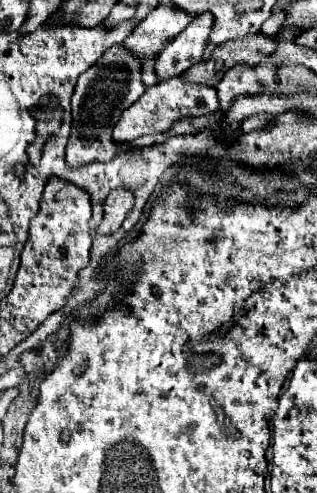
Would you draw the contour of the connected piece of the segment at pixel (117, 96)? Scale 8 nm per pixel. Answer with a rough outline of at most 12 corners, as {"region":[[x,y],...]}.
{"region":[[124,44],[76,84],[66,164],[130,148],[112,128],[142,78]]}

